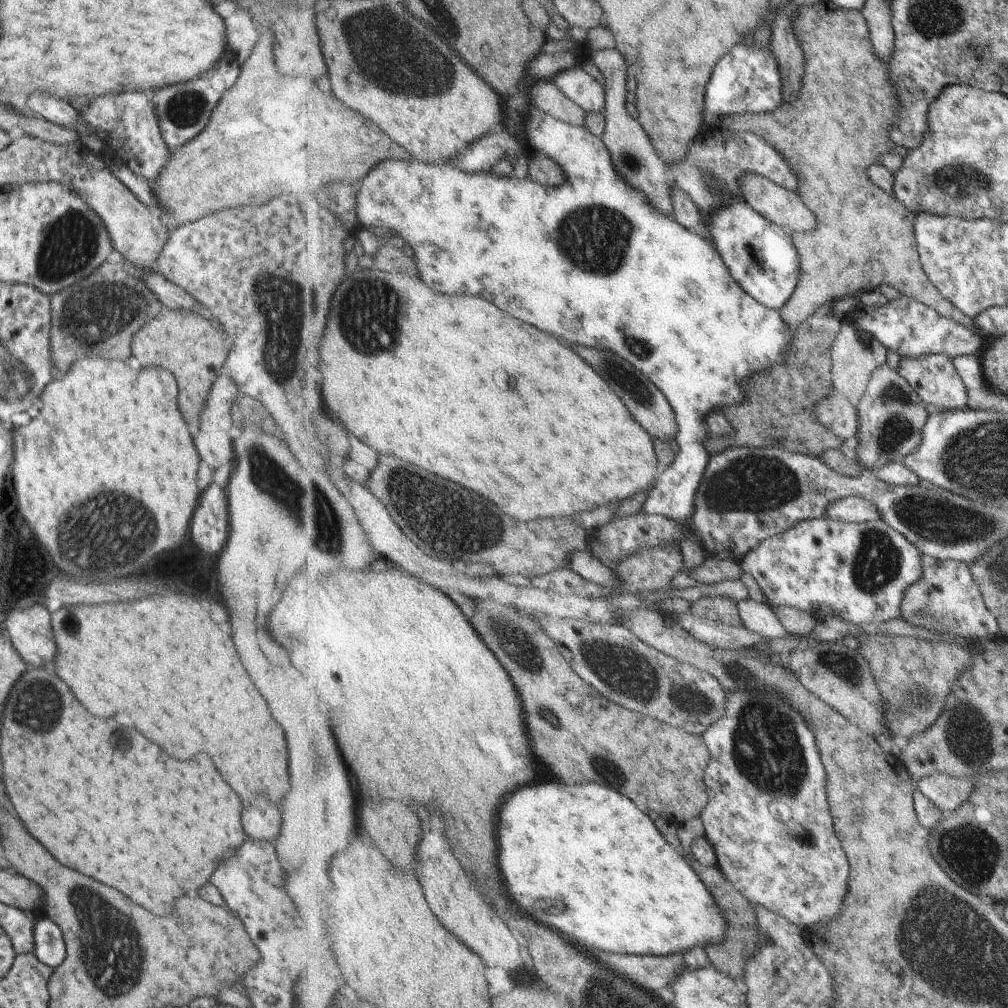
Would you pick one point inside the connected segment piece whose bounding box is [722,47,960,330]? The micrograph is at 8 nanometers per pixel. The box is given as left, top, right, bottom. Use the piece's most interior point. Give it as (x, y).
(830, 137)

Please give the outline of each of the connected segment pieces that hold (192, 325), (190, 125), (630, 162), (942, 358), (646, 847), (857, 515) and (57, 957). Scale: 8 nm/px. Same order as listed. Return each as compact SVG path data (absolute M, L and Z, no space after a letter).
M171 311L167 315L159 314L157 317L145 323L131 339L130 350L132 358L136 359L136 365L143 368L159 368L170 372L175 379L178 388L178 407L186 422L187 428L194 433L198 430L198 419L208 398L210 386L214 380L222 374L222 364L228 354L229 346L226 345L221 328L207 319L198 318L193 313L183 311Z
M226 46L222 60L214 69L207 71L205 75L185 83L154 89L148 94L153 108L155 108L160 133L169 148L176 148L193 140L203 130L223 91L231 88L239 70L232 52Z
M617 48L599 52L591 50L589 59L592 60L604 77L606 131L601 138L607 145L607 148L612 152L615 168L619 171L619 174L622 174L622 177L632 189L639 192L643 191L650 198L654 207L657 207L666 215L673 215L673 188L671 188L673 177L670 168L658 155L641 123L638 119L631 118L631 114L625 108L625 103L627 102L627 78L629 78L627 76L629 74L628 62Z
M925 355L913 358L903 358L897 370L905 380L918 392L925 404L939 406L949 411L967 409L967 389L954 360L947 355Z
M537 784L523 788L515 792L503 806L503 812L499 816L503 822L499 824L499 846L501 846L501 870L505 876L505 882L511 890L513 900L521 906L527 908L529 916L549 924L551 928L567 934L573 938L577 944L585 948L597 948L605 952L621 952L621 954L651 954L652 957L667 957L678 953L687 953L692 949L701 947L703 949L710 945L729 944L728 938L728 918L723 909L717 904L716 898L703 882L700 874L688 863L687 858L681 855L680 849L669 844L663 834L657 830L653 820L643 814L627 796L619 794L617 790L611 790L607 786L597 786L597 784L585 784L585 786L567 786L567 784Z
M850 497L833 503L825 517L846 523L868 523L882 518L877 503Z
M47 917L35 920L33 925L36 959L52 968L61 964L65 954L64 940L59 927Z

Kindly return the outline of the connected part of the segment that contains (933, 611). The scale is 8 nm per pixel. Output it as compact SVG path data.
M923 554L922 565L922 579L907 590L905 599L902 600L902 618L905 621L927 630L945 632L949 636L961 636L968 641L980 641L998 634L997 622L983 605L981 591L975 585L965 563L953 559L934 559Z

